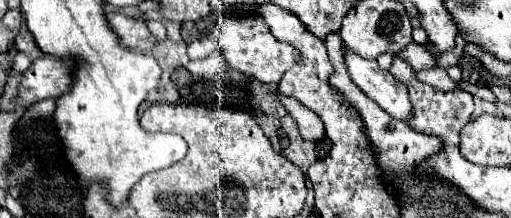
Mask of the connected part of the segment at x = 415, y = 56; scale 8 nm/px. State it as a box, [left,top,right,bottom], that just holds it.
[401,43,436,71]

